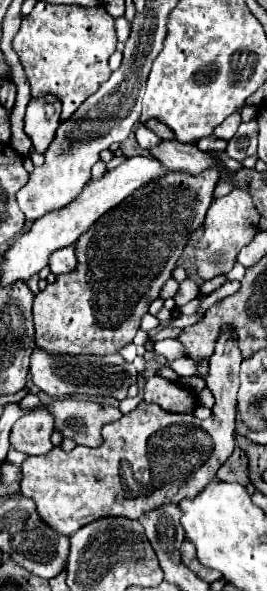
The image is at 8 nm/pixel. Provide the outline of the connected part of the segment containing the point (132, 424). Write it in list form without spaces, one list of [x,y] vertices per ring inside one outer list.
[[[223,329],[215,345],[215,353],[209,359],[209,371],[205,377],[207,389],[215,397],[213,415],[209,419],[197,419],[193,415],[173,415],[163,411],[153,403],[139,403],[135,411],[123,415],[119,421],[107,423],[101,429],[103,445],[97,449],[75,447],[73,451],[63,451],[53,447],[43,457],[27,457],[21,465],[21,493],[29,495],[37,503],[39,515],[45,523],[59,531],[61,535],[73,535],[83,525],[101,517],[127,517],[139,519],[143,513],[153,511],[167,503],[181,503],[183,499],[195,497],[207,483],[217,475],[219,467],[229,459],[235,449],[235,409],[237,409],[237,389],[239,389],[239,365],[241,355],[235,343],[235,333]]]

